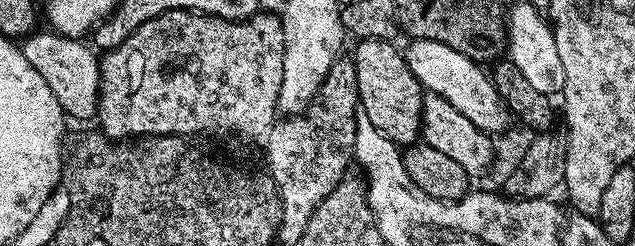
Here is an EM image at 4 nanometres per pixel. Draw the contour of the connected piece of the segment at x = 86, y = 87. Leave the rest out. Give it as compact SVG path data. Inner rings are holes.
M55 31L40 32L33 32L21 42L25 60L47 82L57 104L69 118L71 115L74 119L93 120L98 114L100 59L97 52L83 40L68 38Z

